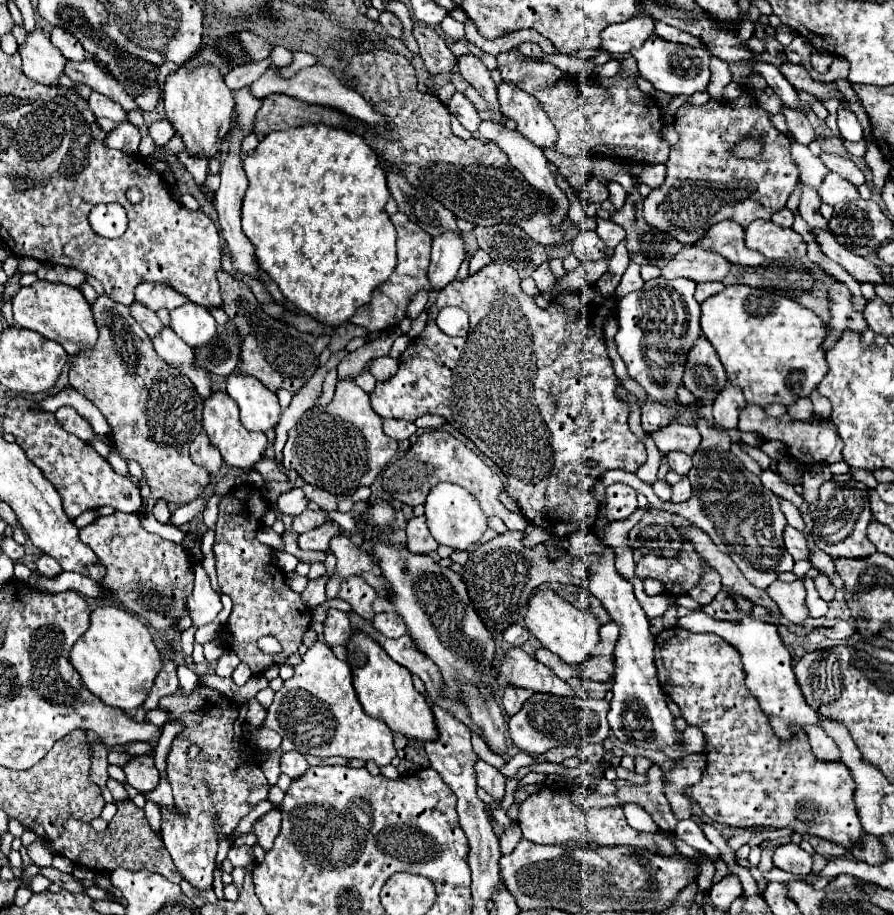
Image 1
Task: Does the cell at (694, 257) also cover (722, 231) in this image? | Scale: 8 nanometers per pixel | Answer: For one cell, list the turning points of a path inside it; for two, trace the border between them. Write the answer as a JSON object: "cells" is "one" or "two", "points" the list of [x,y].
{"cells":"two","points":[[695,245],[697,248],[722,254],[729,262],[732,262],[733,266]]}

